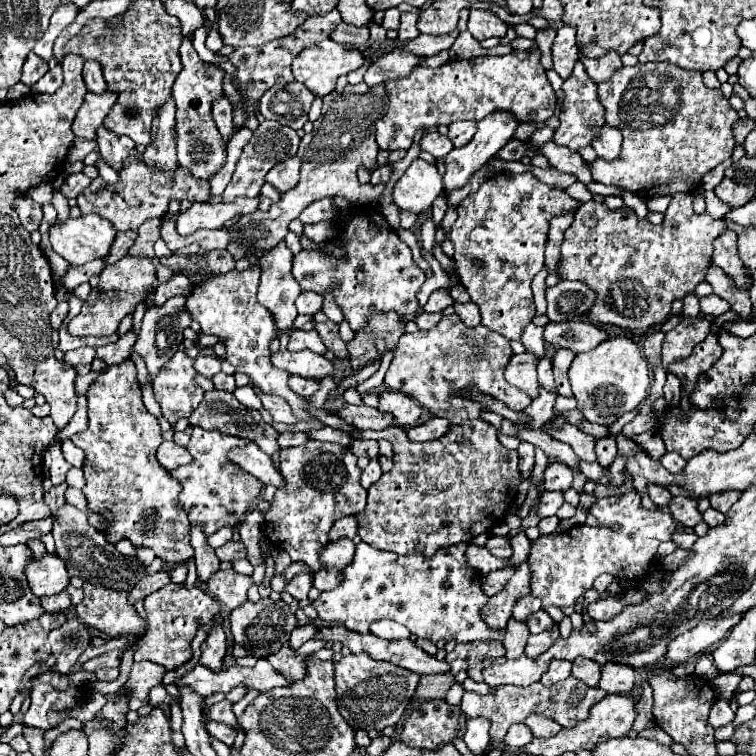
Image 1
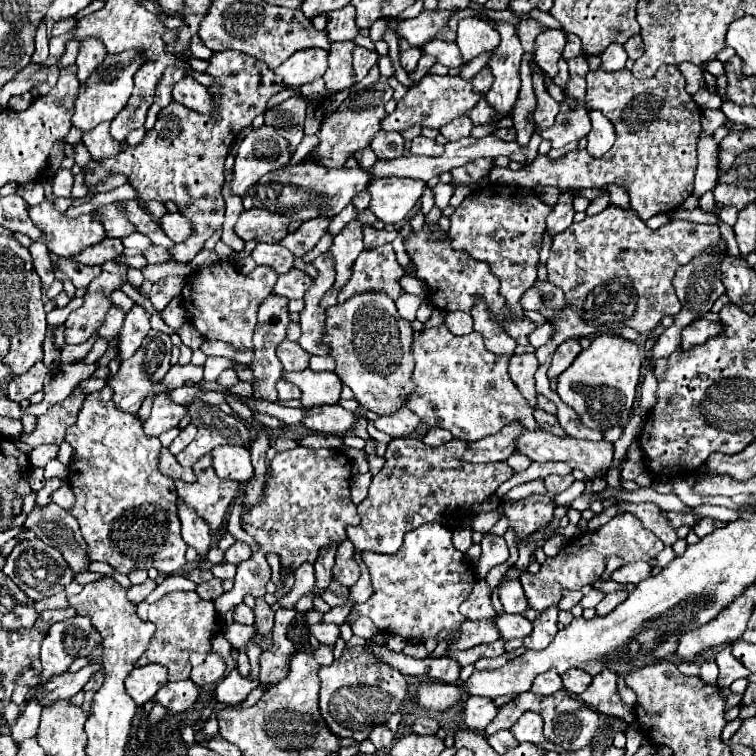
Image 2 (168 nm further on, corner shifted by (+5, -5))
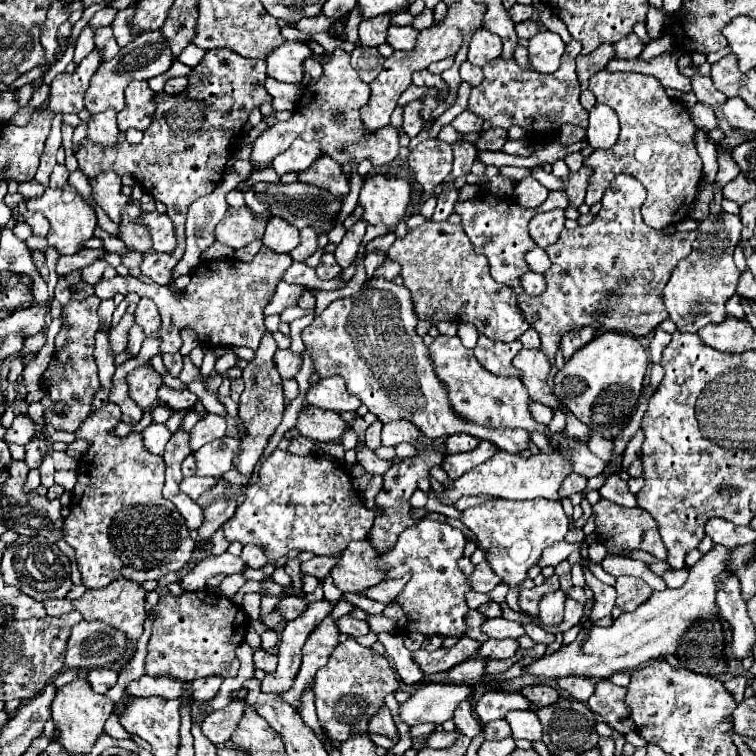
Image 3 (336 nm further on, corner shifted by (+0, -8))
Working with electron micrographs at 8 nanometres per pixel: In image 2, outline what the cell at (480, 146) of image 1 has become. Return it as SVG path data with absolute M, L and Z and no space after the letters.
M499 22L497 32L501 34L501 44L495 48L495 54L489 60L495 82L487 90L485 100L497 112L497 116L503 118L513 110L517 102L517 94L521 88L519 64L523 58L523 48L515 26Z

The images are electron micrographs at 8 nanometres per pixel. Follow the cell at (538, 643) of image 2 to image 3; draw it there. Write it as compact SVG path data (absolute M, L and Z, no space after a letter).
M552 591L552 593L546 593L542 599L540 599L540 623L544 627L556 627L560 625L562 621L562 615L564 615L564 601L566 601L566 593L564 591Z

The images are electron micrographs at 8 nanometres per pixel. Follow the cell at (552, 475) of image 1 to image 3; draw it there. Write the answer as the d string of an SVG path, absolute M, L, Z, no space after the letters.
M570 473L566 479L564 479L564 485L560 487L560 491L558 491L558 495L560 497L570 497L570 495L574 495L574 493L582 493L584 489L586 489L586 477L582 477L582 475L578 475L578 473Z

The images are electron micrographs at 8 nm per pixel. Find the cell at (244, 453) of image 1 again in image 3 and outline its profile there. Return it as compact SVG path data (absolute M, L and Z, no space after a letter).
M222 437L204 445L202 449L194 451L196 475L220 477L232 469L232 457L236 457L236 453L240 453L240 441L232 437Z

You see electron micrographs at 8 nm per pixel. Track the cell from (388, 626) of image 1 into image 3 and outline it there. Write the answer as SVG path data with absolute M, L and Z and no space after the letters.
M344 615L338 619L338 627L340 627L340 633L346 633L350 637L360 637L360 635L366 635L370 629L368 629L368 623L366 621L360 621L352 615Z

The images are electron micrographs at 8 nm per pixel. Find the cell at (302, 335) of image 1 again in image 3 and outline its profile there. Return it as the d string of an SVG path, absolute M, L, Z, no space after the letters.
M284 349L284 351L274 353L274 365L282 379L294 379L296 373L300 371L302 359L298 355L294 355L290 349Z

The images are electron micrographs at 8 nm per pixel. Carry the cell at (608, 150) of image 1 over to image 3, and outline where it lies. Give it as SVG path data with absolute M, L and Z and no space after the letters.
M596 103L588 119L588 143L594 149L610 149L618 139L618 117L608 105Z

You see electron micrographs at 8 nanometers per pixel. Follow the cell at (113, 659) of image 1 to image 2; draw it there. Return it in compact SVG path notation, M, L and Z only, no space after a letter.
M89 662L79 672L67 672L67 674L59 674L59 678L51 678L51 682L47 682L47 690L43 692L43 698L39 698L39 702L43 702L43 706L47 706L61 698L67 700L69 696L77 694L83 688L83 684L87 684L87 680L101 668L103 666L99 662Z

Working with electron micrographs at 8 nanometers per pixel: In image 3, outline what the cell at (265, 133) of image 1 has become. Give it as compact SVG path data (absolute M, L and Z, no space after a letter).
M336 47L334 53L324 53L324 57L328 57L328 61L322 65L324 71L320 79L304 87L306 91L302 93L298 107L294 109L288 121L278 121L274 127L266 129L260 137L256 137L250 159L258 163L270 161L278 153L288 149L288 145L298 137L306 142L319 141L321 152L328 157L334 157L334 161L338 161L340 165L360 163L364 159L370 159L374 167L382 167L392 163L398 157L398 151L400 151L398 133L392 125L386 125L374 133L362 125L360 107L368 103L370 87L360 79L356 69L352 69L350 53Z

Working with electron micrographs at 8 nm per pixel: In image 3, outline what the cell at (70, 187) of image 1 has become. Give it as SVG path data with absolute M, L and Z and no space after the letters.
M56 165L52 175L50 175L50 187L58 187L58 185L66 185L68 183L68 169L66 165Z

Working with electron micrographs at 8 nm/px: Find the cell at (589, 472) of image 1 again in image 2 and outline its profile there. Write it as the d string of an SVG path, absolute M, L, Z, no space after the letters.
M533 462L525 472L513 474L509 480L503 482L496 490L495 495L502 498L517 484L539 480L539 478L545 478L549 474L571 474L571 472L573 472L573 468L567 462Z

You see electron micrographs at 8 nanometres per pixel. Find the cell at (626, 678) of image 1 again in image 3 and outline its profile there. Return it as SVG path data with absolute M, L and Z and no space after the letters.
M600 681L596 685L594 695L588 699L588 707L602 717L600 721L606 721L612 729L624 735L634 731L628 705L624 705L626 691L628 691L626 687L618 687L610 681Z

